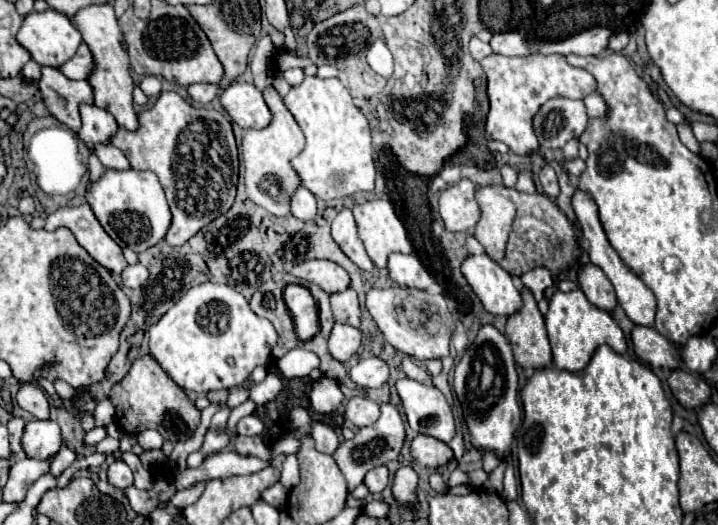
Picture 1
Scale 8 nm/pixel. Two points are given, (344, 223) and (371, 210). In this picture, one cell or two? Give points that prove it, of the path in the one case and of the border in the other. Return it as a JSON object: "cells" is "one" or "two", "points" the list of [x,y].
{"cells":"two","points":[[350,206],[358,224],[360,239],[364,242],[364,247],[370,259],[374,262],[376,270]]}

